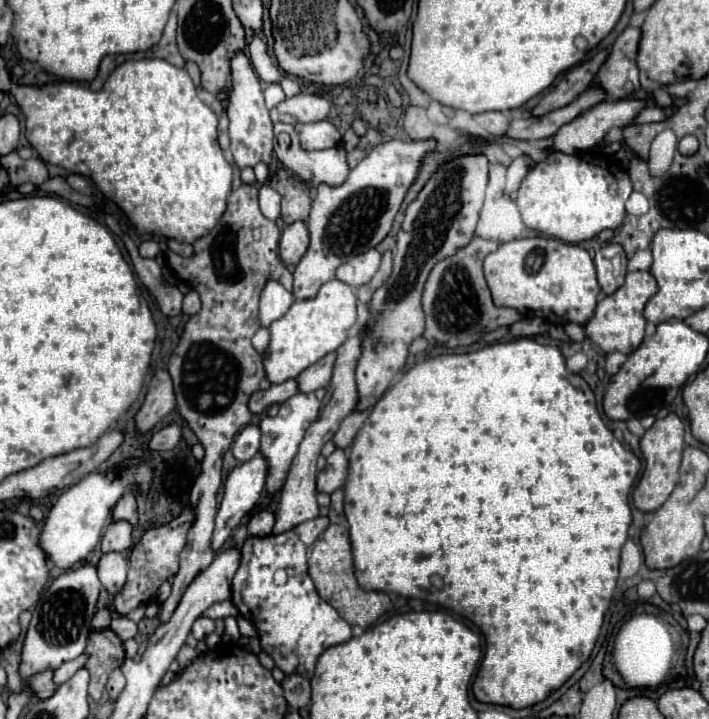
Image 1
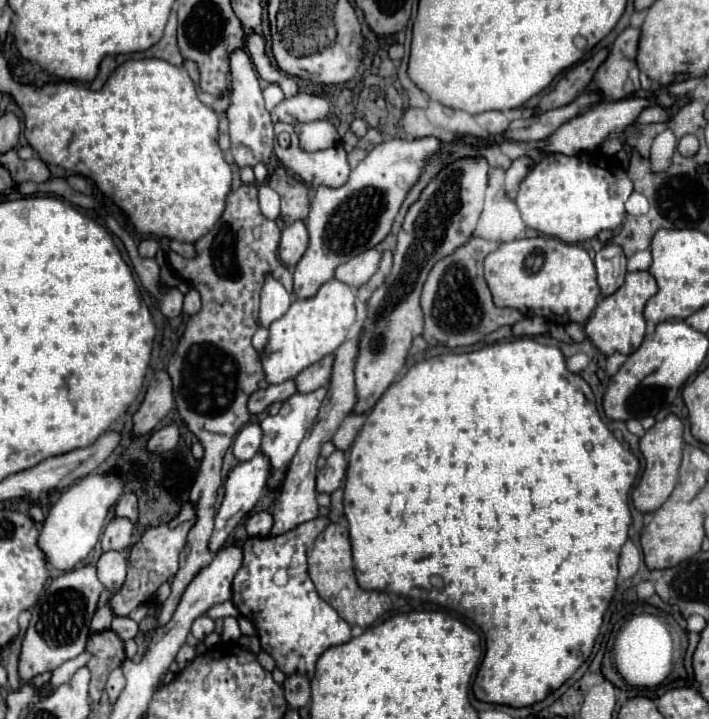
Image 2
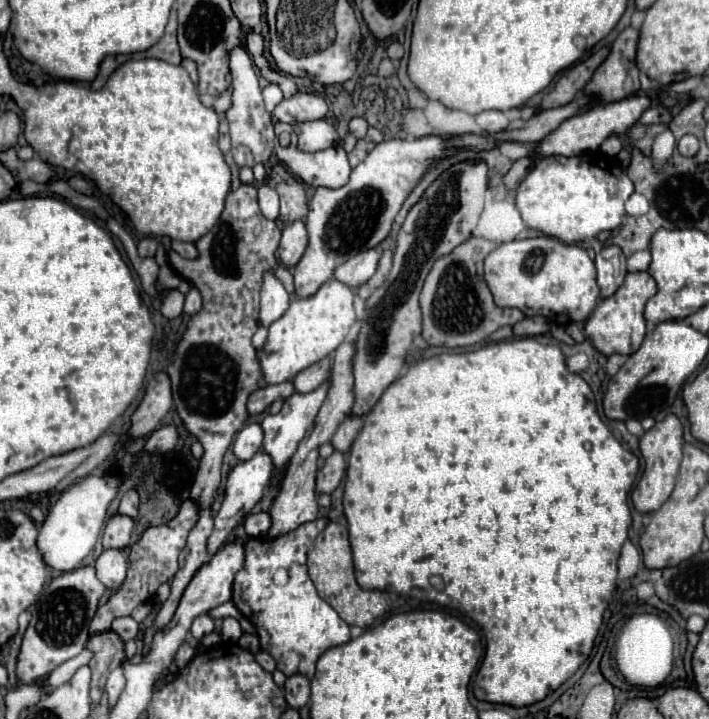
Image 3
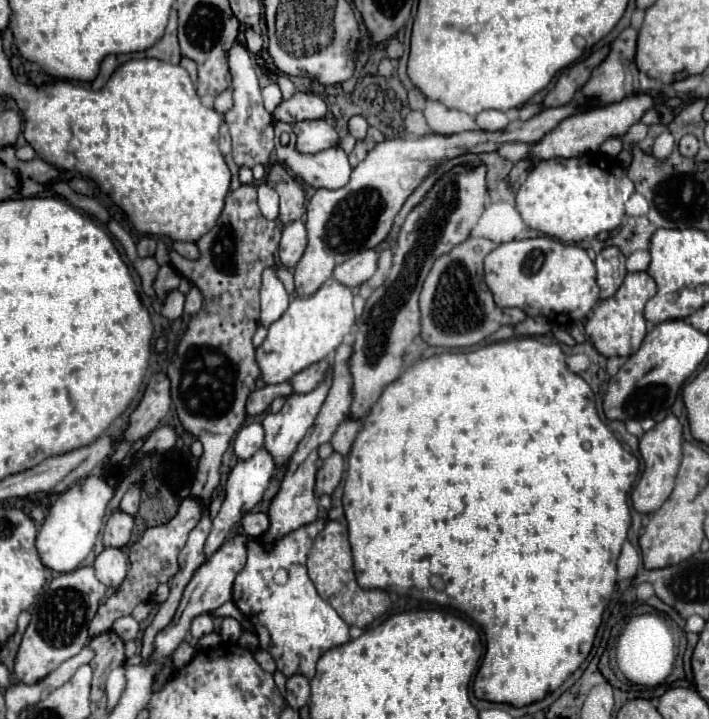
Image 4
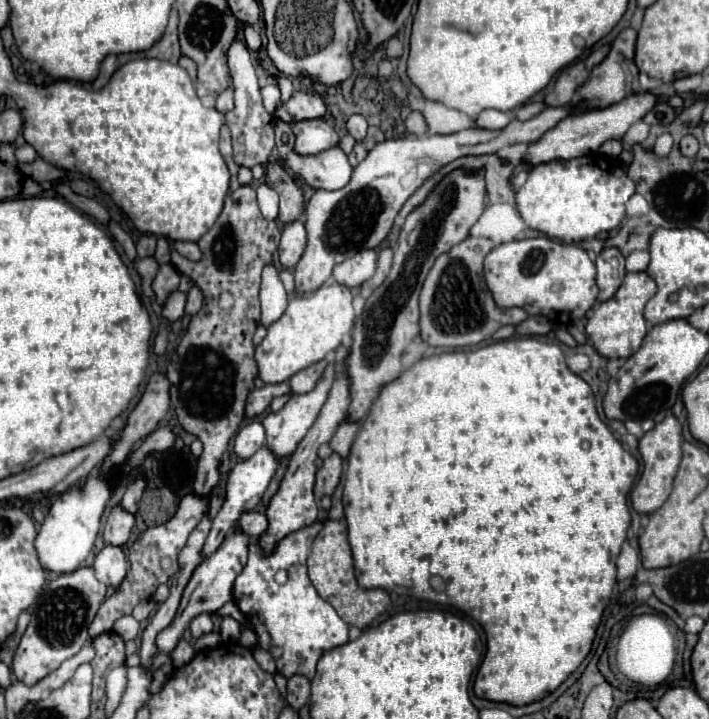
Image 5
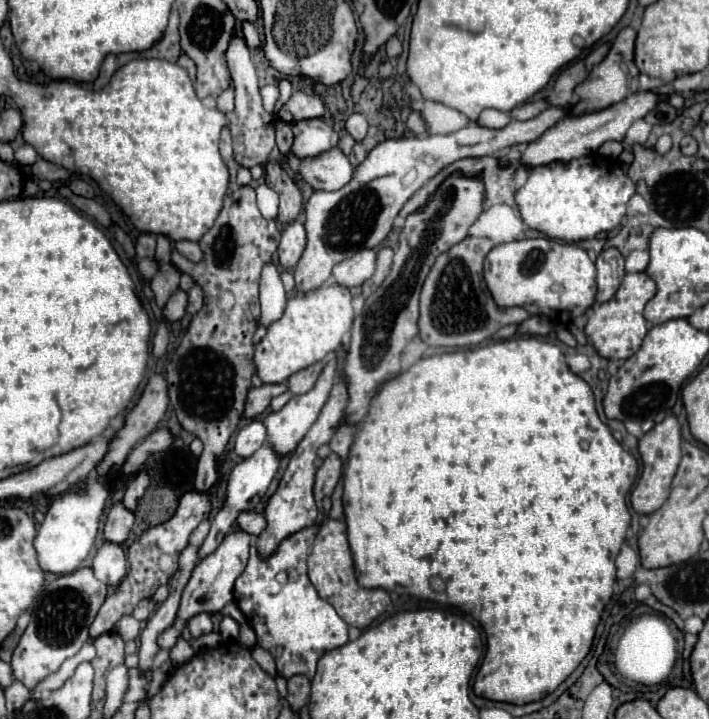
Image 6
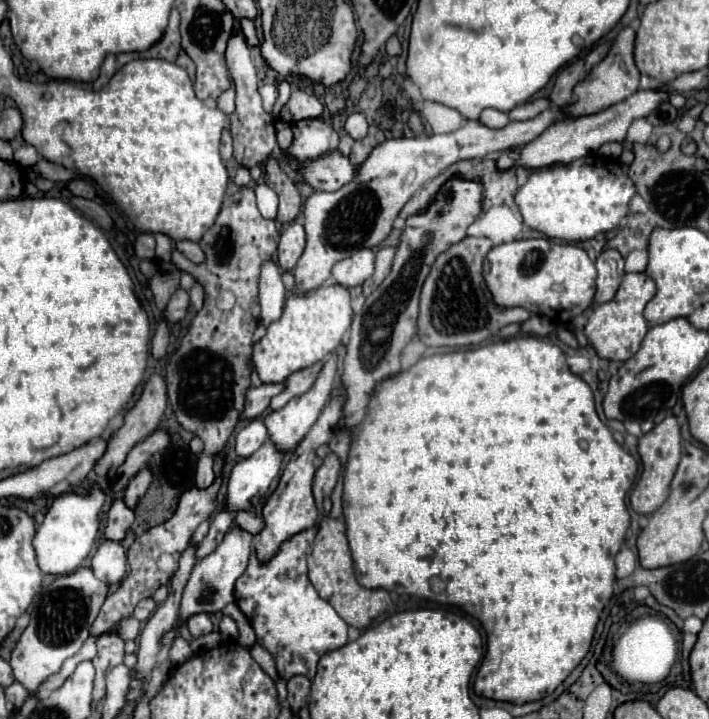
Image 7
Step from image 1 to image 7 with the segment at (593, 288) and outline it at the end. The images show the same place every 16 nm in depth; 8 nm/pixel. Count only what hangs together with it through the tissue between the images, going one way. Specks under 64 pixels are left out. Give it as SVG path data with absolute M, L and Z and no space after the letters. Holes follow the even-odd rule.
M548 238L514 240L494 246L484 258L484 280L498 306L520 306L558 322L570 322L570 318L586 312L596 294L596 266L586 250Z

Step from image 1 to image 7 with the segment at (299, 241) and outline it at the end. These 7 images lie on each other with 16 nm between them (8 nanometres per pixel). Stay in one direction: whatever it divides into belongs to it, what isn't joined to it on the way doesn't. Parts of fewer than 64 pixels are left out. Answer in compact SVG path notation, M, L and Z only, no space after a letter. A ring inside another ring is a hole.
M296 220L292 224L286 224L278 244L278 264L284 272L296 266L298 258L304 252L304 246L306 246L306 234L304 234L302 222Z

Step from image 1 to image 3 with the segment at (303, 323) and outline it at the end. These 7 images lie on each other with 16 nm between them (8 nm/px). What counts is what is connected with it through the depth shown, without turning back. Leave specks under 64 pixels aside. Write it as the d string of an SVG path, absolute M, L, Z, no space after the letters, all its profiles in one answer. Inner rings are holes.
M330 280L314 296L292 300L290 308L282 318L270 324L268 340L262 350L258 350L258 360L262 364L264 380L268 384L280 384L292 380L298 372L320 362L324 356L332 354L346 338L350 326L356 320L354 312L354 292L350 286Z

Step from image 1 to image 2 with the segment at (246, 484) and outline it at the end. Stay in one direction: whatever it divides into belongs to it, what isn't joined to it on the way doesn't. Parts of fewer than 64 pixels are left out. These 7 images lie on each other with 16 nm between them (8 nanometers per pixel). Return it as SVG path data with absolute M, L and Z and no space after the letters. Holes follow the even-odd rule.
M258 452L252 460L248 462L240 462L226 478L226 484L224 484L224 500L220 504L220 510L216 514L216 526L214 526L214 534L210 538L210 550L212 552L218 552L224 542L230 538L230 534L234 532L234 528L252 512L252 508L256 506L256 502L260 500L262 492L264 492L264 486L268 482L268 476L270 476L270 464L268 464L268 458Z

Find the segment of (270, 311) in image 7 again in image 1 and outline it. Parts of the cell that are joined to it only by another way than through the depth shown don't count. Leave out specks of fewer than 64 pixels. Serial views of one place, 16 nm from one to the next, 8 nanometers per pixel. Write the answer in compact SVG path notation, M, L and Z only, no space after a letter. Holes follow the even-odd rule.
M268 280L260 296L260 324L268 328L274 320L284 316L294 302L292 294L276 280Z

